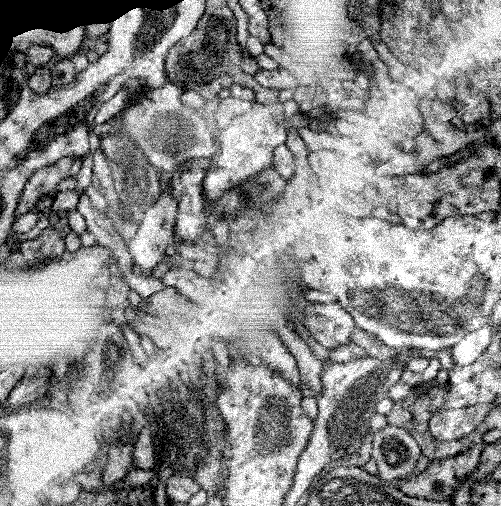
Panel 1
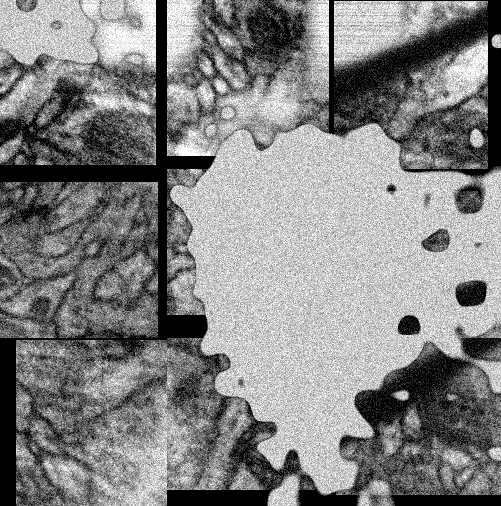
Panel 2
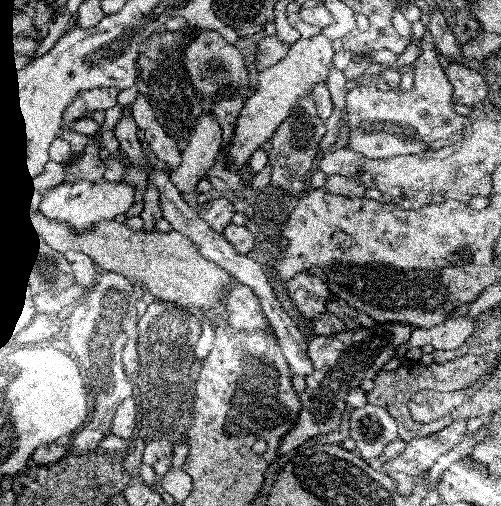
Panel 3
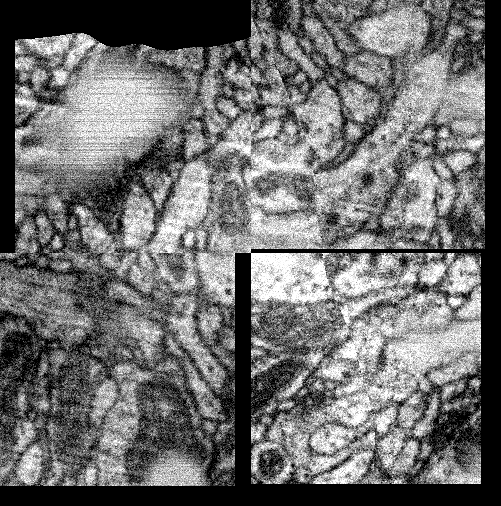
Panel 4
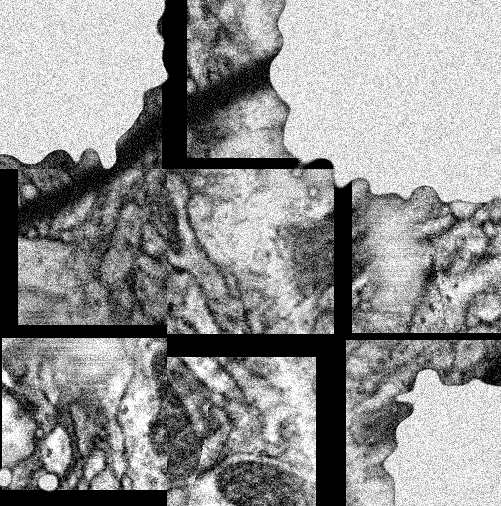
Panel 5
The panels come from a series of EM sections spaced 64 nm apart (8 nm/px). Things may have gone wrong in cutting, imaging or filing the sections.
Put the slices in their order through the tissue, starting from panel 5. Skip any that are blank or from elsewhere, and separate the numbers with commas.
5, 4, 3, 1, 2

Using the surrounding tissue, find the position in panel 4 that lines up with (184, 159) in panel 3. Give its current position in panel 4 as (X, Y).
(117, 245)

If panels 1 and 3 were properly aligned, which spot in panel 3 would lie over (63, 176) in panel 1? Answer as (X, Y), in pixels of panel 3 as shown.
(105, 105)

